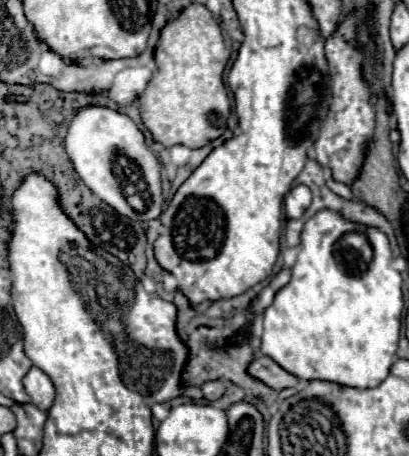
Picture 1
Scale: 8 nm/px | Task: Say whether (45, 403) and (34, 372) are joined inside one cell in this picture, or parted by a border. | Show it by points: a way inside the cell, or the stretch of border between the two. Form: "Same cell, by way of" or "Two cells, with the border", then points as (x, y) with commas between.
Same cell, by way of (36, 391)

